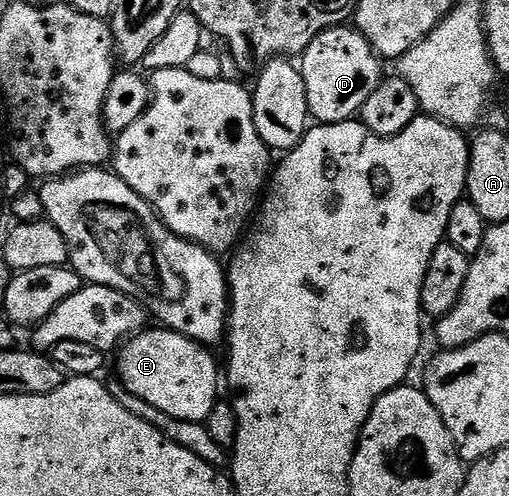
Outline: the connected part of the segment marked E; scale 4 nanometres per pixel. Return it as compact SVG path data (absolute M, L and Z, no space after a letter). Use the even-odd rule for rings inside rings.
M144 328L123 342L118 350L118 353L120 352L118 380L122 381L124 387L133 395L137 395L137 399L145 399L145 403L157 407L157 411L161 411L173 419L206 422L209 411L213 411L221 393L221 369L220 366L219 369L215 366L215 361L211 358L212 350L200 345L197 341L191 341L185 335L174 333L172 329L151 328Z

